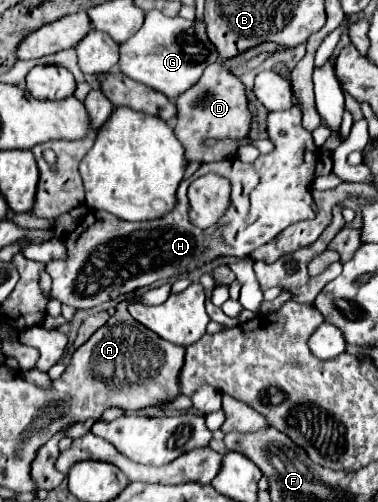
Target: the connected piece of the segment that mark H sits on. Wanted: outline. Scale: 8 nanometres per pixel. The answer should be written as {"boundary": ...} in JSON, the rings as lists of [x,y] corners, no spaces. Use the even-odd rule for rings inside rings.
{"boundary":[[[294,106],[270,112],[266,116],[266,132],[268,140],[274,144],[272,152],[260,154],[252,164],[246,164],[240,158],[200,164],[190,178],[182,180],[176,208],[162,218],[124,222],[116,220],[116,216],[108,216],[108,212],[90,210],[78,222],[76,230],[66,234],[68,260],[52,260],[46,264],[46,272],[52,278],[52,298],[76,310],[94,308],[110,298],[120,298],[158,280],[198,270],[222,256],[246,258],[254,248],[280,236],[290,224],[312,220],[316,214],[312,210],[310,186],[318,164],[318,146],[314,146],[312,134],[304,130],[300,110]],[[210,172],[230,180],[232,196],[228,212],[218,224],[202,230],[188,218],[190,202],[186,192],[196,178]]]}

